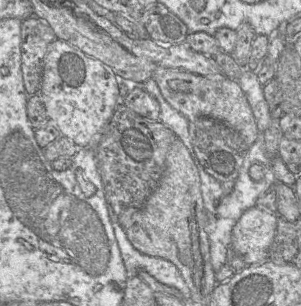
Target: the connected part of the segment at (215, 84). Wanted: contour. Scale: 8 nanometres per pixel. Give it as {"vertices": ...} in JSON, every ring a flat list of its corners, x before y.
{"vertices":[[159,69,153,78,172,108,183,114,188,121,209,117,225,122,235,129,251,146,258,137,258,128,249,102,236,80,224,74,199,75,184,70]]}

